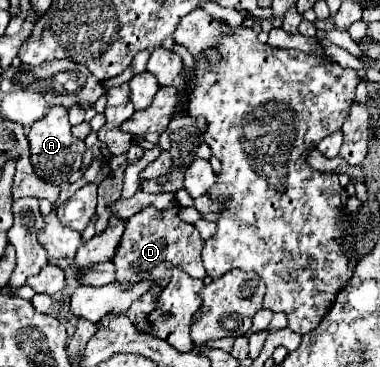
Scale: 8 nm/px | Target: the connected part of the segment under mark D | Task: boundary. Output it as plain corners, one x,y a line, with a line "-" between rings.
141,209
133,217
129,217
125,233
123,233
121,243
119,243
119,251
115,253
115,259
113,259
115,269
117,269
115,281
129,285
129,283
135,283
135,281
149,277
149,279
155,279
159,285
159,289
155,293
145,293
127,311
127,317
137,325
139,331
143,331
143,333
149,331
147,315
153,311
153,299
169,283
173,269
181,269
181,271
189,273
191,277
199,277
199,279
205,277
205,267
201,261
203,247
205,247
205,241
199,235
199,231
195,229
195,225
181,221
175,211

